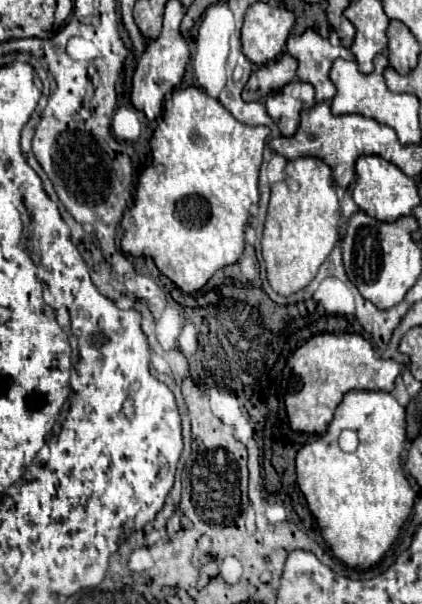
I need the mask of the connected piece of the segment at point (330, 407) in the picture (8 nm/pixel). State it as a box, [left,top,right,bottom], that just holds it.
[285,334,403,434]

